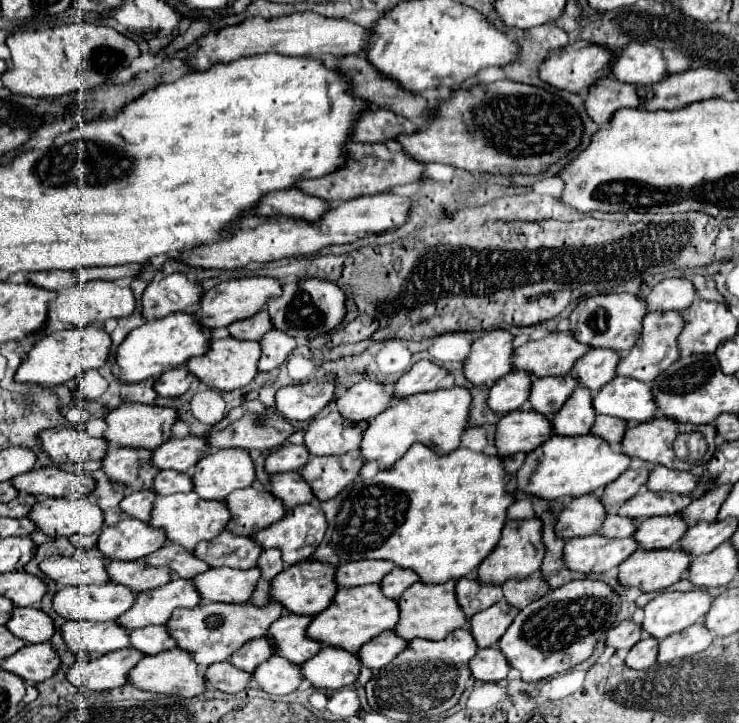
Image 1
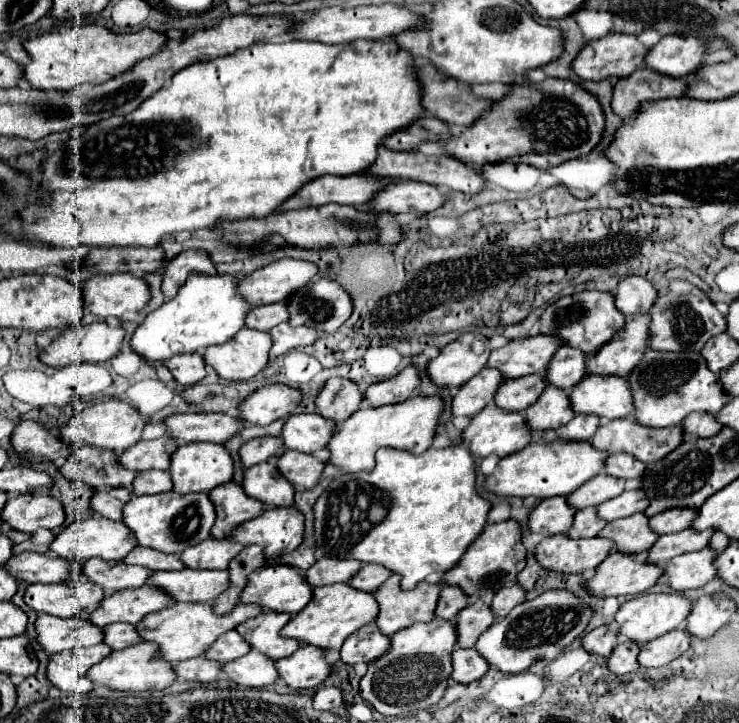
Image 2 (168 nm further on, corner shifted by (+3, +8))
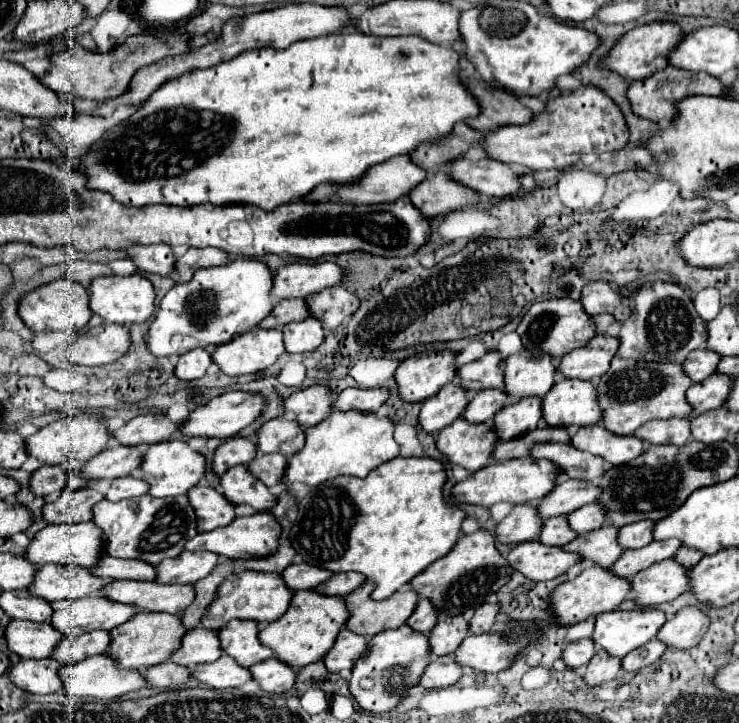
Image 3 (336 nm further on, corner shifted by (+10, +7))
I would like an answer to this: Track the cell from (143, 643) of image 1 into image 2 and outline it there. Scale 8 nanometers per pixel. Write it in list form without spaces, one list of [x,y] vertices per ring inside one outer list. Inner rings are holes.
[[[116,623],[116,625],[108,625],[104,627],[104,643],[112,645],[112,649],[126,649],[132,645],[142,643],[142,635],[138,633],[138,629],[134,625],[128,623]]]

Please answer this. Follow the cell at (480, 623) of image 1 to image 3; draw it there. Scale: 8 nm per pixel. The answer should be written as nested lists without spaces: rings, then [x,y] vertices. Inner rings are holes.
[[[461,616],[441,620],[429,632],[429,650],[435,656],[447,656],[457,650],[461,640],[467,636],[469,622]]]

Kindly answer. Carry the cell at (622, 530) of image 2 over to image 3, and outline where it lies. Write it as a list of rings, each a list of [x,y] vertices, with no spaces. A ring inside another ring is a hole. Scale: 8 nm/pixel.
[[[603,526],[601,530],[577,536],[563,546],[563,550],[577,554],[581,560],[595,562],[601,568],[609,568],[623,554],[623,548],[617,544],[617,532],[619,530],[613,526]]]

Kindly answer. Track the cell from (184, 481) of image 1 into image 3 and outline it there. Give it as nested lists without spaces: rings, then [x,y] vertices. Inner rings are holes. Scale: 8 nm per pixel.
[[[123,476],[123,478],[115,478],[111,482],[111,488],[107,490],[105,498],[111,500],[111,502],[117,502],[117,500],[141,496],[141,494],[147,494],[147,492],[149,492],[149,488],[145,486],[145,482],[141,482],[135,476]]]

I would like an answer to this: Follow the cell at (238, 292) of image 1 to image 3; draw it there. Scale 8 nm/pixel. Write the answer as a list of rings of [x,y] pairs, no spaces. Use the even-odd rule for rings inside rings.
[[[317,262],[317,264],[289,264],[277,270],[273,282],[273,298],[307,298],[325,288],[341,284],[345,270],[335,262]]]

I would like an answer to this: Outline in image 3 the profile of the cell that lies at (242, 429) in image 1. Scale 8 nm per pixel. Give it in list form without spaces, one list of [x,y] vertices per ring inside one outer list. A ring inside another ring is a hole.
[[[143,414],[135,416],[119,430],[111,432],[111,438],[115,438],[121,446],[153,444],[153,442],[163,442],[165,438],[177,434],[177,426],[179,424],[171,422],[165,414]]]

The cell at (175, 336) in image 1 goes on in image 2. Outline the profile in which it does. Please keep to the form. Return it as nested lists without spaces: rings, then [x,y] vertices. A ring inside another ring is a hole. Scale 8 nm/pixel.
[[[192,275],[172,301],[148,313],[130,339],[132,351],[146,361],[168,361],[176,353],[202,353],[210,345],[230,341],[244,327],[250,305],[236,293],[236,277]]]

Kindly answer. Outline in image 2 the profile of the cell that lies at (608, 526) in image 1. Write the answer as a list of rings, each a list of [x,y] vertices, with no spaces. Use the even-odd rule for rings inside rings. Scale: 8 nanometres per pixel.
[[[588,507],[588,509],[580,509],[574,517],[574,525],[568,531],[568,537],[596,537],[600,533],[600,529],[606,527],[608,521],[598,517],[596,507]]]

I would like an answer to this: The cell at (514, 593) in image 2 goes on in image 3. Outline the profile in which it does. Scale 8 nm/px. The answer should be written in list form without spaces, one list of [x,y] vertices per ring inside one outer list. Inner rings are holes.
[[[481,604],[475,612],[475,616],[469,620],[469,634],[489,632],[497,612],[499,612],[499,604]]]

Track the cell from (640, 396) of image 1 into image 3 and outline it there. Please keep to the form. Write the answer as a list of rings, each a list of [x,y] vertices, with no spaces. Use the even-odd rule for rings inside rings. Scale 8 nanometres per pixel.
[[[559,380],[555,386],[545,394],[543,400],[543,420],[547,426],[591,426],[601,422],[601,410],[597,410],[597,394],[593,394],[591,382],[581,380]]]

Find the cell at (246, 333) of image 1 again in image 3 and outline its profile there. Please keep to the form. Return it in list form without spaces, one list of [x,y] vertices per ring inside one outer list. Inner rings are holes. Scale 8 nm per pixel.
[[[289,298],[289,300],[281,300],[279,304],[275,304],[273,314],[269,314],[269,318],[265,318],[265,322],[261,322],[261,328],[281,328],[289,322],[299,322],[309,318],[309,304],[303,298]]]

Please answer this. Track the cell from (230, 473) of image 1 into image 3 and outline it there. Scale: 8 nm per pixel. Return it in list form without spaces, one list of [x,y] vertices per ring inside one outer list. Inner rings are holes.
[[[177,438],[165,440],[165,442],[157,442],[151,444],[143,456],[141,456],[141,480],[145,480],[149,484],[149,494],[155,498],[165,498],[165,496],[179,496],[179,494],[187,494],[187,490],[191,486],[195,486],[197,482],[203,480],[205,476],[205,458],[191,450],[187,442],[181,442]]]

